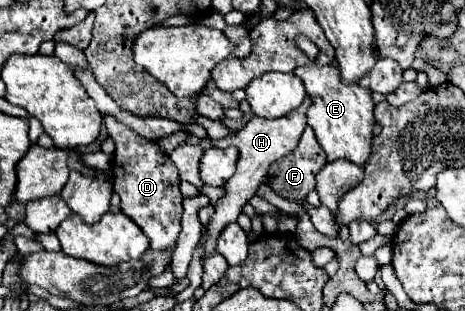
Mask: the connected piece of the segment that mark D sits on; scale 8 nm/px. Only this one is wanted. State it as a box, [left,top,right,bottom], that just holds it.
[105,116,183,250]

